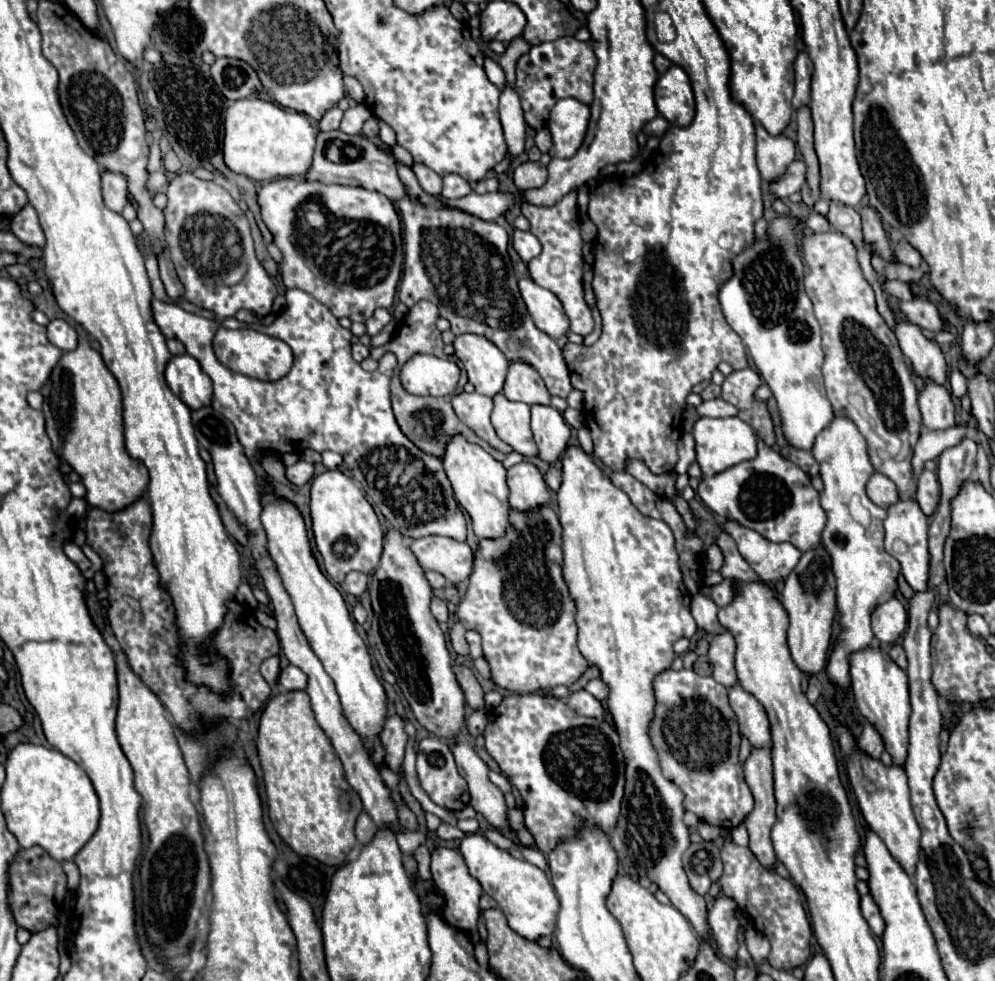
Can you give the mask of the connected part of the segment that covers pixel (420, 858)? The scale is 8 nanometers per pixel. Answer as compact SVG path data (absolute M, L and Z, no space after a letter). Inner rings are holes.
M420 844L416 848L414 856L416 856L416 862L418 862L418 876L422 880L430 880L430 852L428 852L428 848L424 844Z

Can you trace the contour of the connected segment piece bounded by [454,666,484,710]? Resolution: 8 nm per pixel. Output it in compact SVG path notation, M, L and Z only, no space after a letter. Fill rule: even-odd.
M454 666L454 674L456 674L456 680L464 692L466 704L474 710L484 708L484 692L482 692L482 686L478 684L476 676L472 674L472 670L466 666Z

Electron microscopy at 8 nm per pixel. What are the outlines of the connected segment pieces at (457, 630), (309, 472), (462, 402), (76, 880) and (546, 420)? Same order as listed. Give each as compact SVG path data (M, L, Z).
M456 622L456 624L452 626L452 630L450 630L450 642L452 642L452 648L454 648L458 654L468 656L468 644L466 644L466 640L464 640L464 634L466 634L466 628L464 628L460 622Z
M298 460L296 464L288 466L288 472L286 472L288 480L296 486L304 486L312 476L314 476L314 464L306 462L306 460Z
M462 392L462 394L456 394L452 398L452 406L454 406L458 418L468 428L472 428L476 436L486 440L494 450L498 450L502 454L512 452L512 448L496 436L496 432L494 432L494 428L490 424L490 414L492 414L492 406L494 406L492 398L482 396L478 392L472 392L472 394Z
M72 860L64 862L62 866L64 866L64 872L68 876L68 888L74 892L78 888L78 884L80 884L80 870L78 870L78 866Z
M532 406L532 434L538 444L538 456L554 464L568 446L570 428L562 414L552 406Z

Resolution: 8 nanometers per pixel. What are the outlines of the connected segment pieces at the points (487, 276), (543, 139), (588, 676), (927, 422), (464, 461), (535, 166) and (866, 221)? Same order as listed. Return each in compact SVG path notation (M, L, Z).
M398 164L398 174L400 174L406 190L420 198L418 202L412 202L408 198L398 202L398 208L402 212L402 222L404 222L404 254L406 254L404 256L404 274L402 274L402 282L400 282L400 294L398 294L400 302L404 302L408 308L412 308L420 300L434 302L440 308L440 316L450 322L450 326L452 326L450 330L456 336L470 332L470 334L488 338L504 352L508 362L528 362L542 376L550 394L566 398L568 392L572 390L566 362L562 358L560 346L548 334L538 330L534 326L534 322L530 320L530 314L520 296L520 290L516 284L518 280L516 280L516 274L512 270L510 256L506 250L506 246L508 246L506 230L502 226L498 226L496 222L486 222L486 220L480 220L480 218L470 216L460 210L434 206L434 196L426 194L420 188L414 172L408 166Z
M542 128L536 132L536 146L540 148L540 152L550 152L552 148L552 138L550 138L550 130Z
M592 666L592 668L588 668L588 670L586 670L586 672L584 672L584 674L582 674L582 676L580 676L572 686L570 686L570 692L582 690L582 688L592 680L592 678L598 678L598 676L600 676L600 672L598 672L594 666Z
M924 384L918 394L918 404L922 412L922 424L928 430L946 430L952 428L954 422L954 404L946 386Z
M454 436L446 448L442 458L444 472L452 484L456 502L466 510L472 520L474 534L482 538L502 538L508 530L508 484L506 484L506 468L496 462L486 450L476 444L466 442L464 436Z
M524 162L514 170L514 184L518 190L530 190L544 186L548 178L548 170L540 162Z
M866 206L866 208L860 210L860 216L862 216L862 238L864 238L864 244L872 246L872 250L880 258L884 258L888 262L894 260L886 230L884 230L884 226L880 222L880 214L876 214L876 210Z

